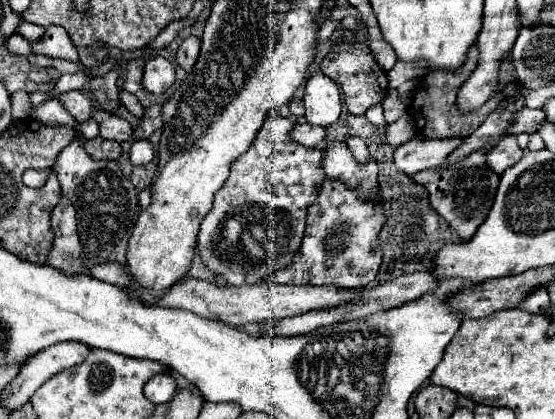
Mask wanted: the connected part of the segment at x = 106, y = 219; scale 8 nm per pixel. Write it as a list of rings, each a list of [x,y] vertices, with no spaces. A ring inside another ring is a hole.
[[[78,137],[60,151],[54,163],[54,173],[60,181],[62,199],[52,209],[50,223],[54,243],[46,265],[60,269],[66,275],[90,275],[92,267],[104,263],[112,255],[126,229],[132,225],[138,193],[132,181],[122,175],[116,161],[98,161],[90,157]]]

